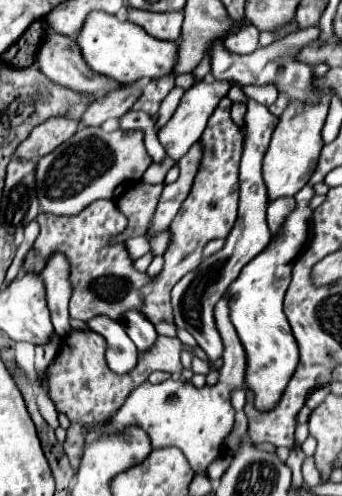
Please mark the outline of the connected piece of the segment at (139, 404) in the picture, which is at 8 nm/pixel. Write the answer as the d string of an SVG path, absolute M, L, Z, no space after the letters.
M225 298L219 300L215 306L215 322L225 346L223 368L219 370L219 382L215 386L205 386L199 390L193 384L183 384L181 380L165 380L161 384L145 382L131 392L123 408L111 418L111 424L107 424L107 428L103 430L97 430L97 434L123 430L125 426L133 424L141 426L151 436L153 448L177 446L185 454L193 472L205 472L205 468L221 454L221 444L233 428L235 410L231 406L231 392L243 386L247 364L243 344L229 318L229 304Z

